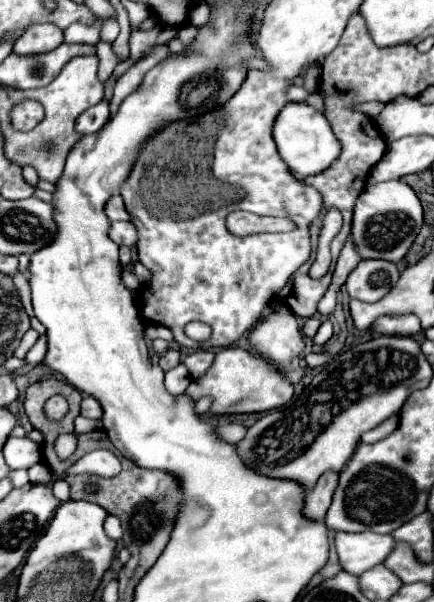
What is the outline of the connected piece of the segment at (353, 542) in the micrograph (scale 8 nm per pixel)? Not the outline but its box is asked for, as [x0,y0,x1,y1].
[334,532,396,576]

